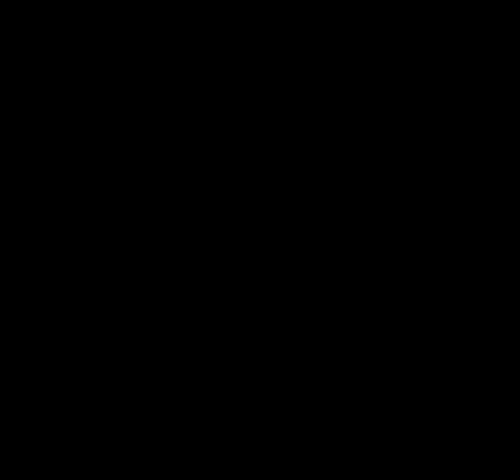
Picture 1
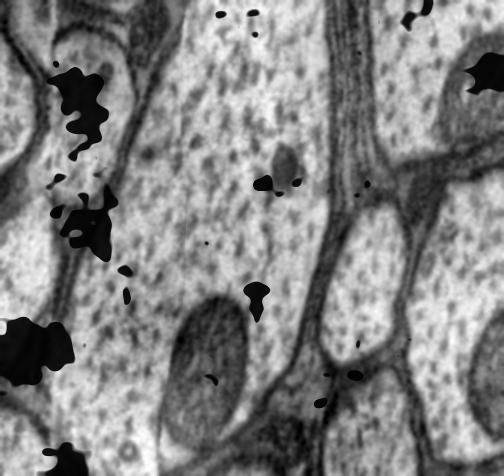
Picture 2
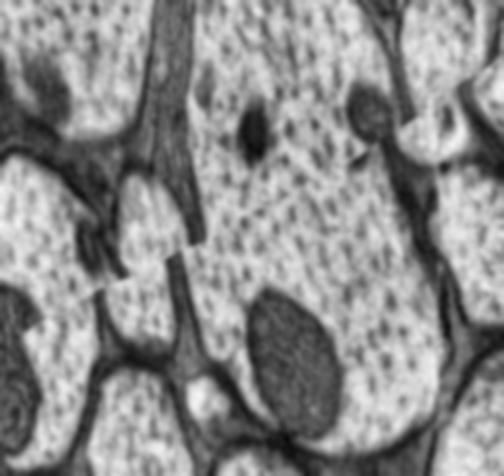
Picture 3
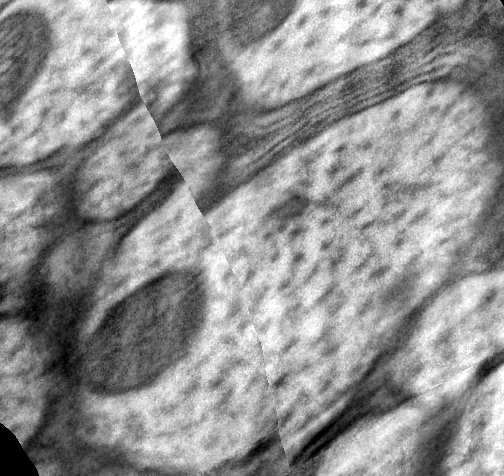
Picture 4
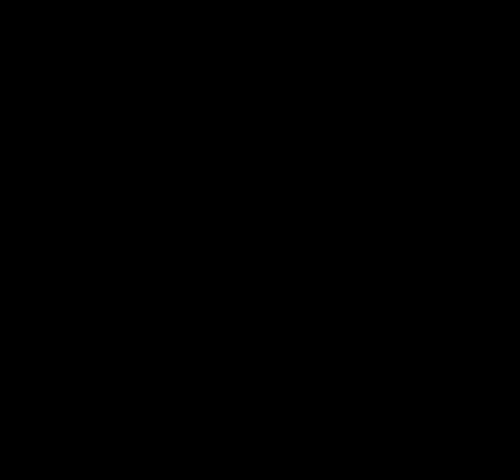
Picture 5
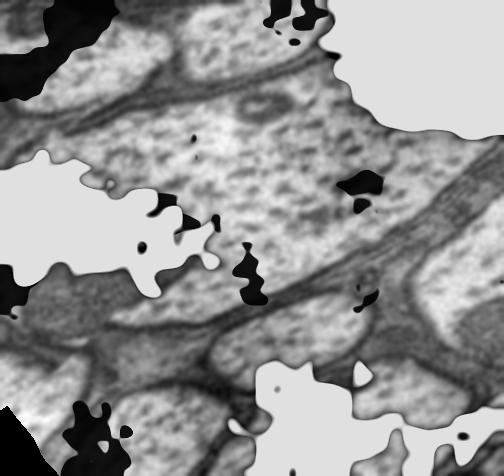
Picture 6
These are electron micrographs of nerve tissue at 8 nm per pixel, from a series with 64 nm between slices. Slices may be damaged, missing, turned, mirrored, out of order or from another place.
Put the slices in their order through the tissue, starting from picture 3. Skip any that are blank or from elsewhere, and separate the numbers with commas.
3, 6, 4, 2

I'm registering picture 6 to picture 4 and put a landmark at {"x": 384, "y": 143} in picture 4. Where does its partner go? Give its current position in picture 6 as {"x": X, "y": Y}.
{"x": 422, "y": 158}

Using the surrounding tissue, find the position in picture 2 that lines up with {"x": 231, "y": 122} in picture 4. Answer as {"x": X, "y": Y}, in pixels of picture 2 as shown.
{"x": 385, "y": 175}

